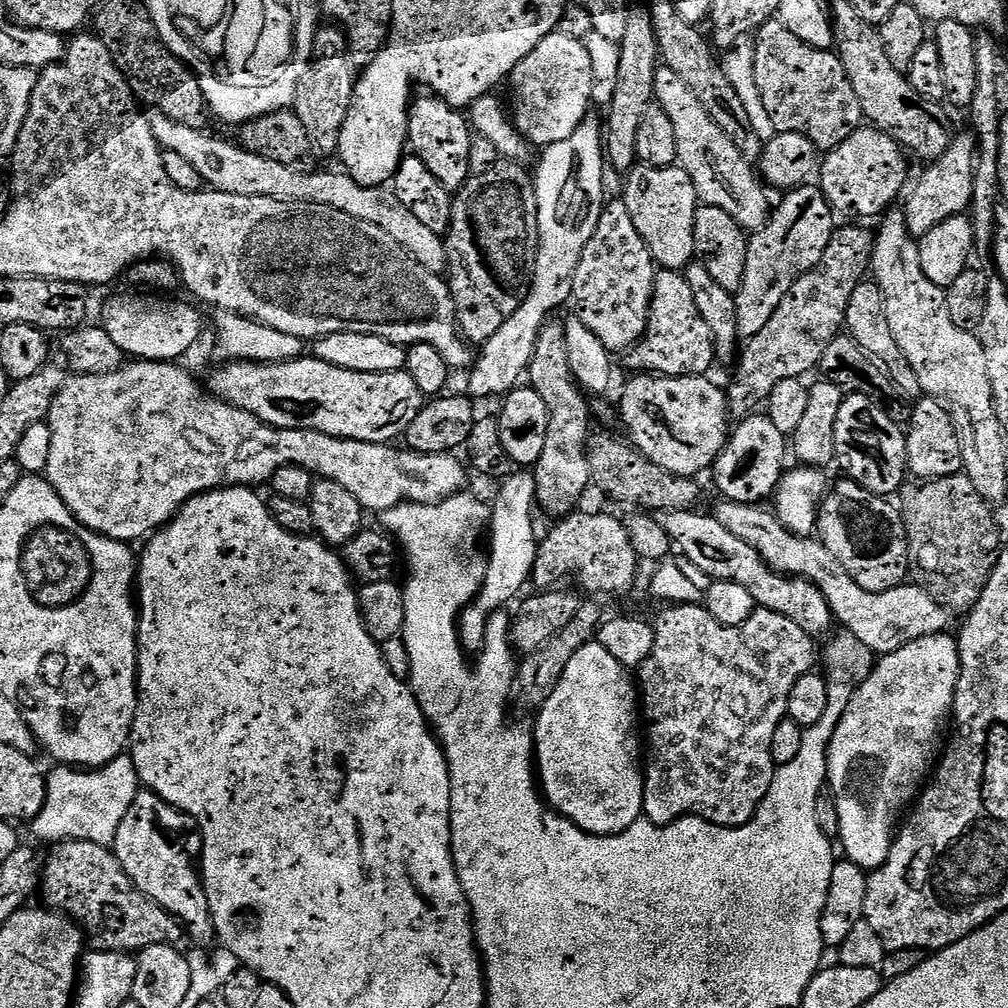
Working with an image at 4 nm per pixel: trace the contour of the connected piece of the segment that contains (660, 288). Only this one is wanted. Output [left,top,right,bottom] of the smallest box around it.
[627,270,716,376]

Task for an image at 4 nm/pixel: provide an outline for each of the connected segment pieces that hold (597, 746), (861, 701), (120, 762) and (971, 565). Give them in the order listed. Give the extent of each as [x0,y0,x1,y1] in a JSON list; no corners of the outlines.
[[534,642,644,836],[827,634,961,870],[30,754,140,848],[902,474,1002,614]]

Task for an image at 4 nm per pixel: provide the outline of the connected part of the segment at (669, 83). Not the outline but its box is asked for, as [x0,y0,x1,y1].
[654,66,770,229]

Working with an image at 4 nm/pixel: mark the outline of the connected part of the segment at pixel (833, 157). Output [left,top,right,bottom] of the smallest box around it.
[818,126,909,217]

